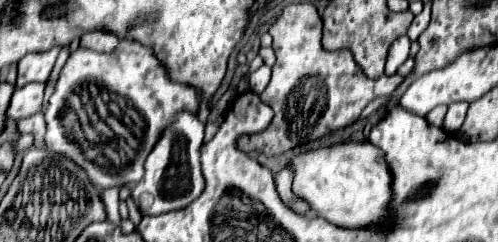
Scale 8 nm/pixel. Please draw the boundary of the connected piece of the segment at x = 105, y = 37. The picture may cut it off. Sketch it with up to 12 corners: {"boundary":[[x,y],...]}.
{"boundary":[[90,31],[82,49],[112,53],[120,39],[108,31]]}

